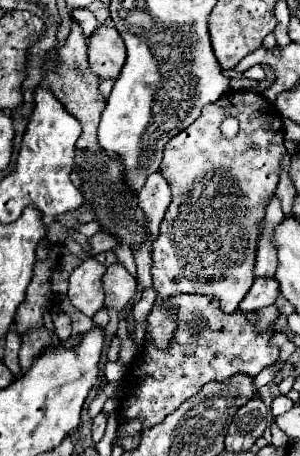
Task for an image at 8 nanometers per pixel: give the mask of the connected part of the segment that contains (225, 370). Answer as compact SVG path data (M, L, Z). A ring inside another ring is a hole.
M178 295L170 297L170 303L178 307L178 329L170 353L162 353L156 347L140 349L140 355L128 371L128 379L122 381L120 419L122 423L140 417L144 429L160 423L168 413L176 411L186 399L194 397L208 381L224 381L234 373L246 373L256 377L264 367L278 359L278 347L268 343L270 323L276 321L276 305L258 311L260 323L250 325L242 311L232 315L218 309L218 301L208 295Z

